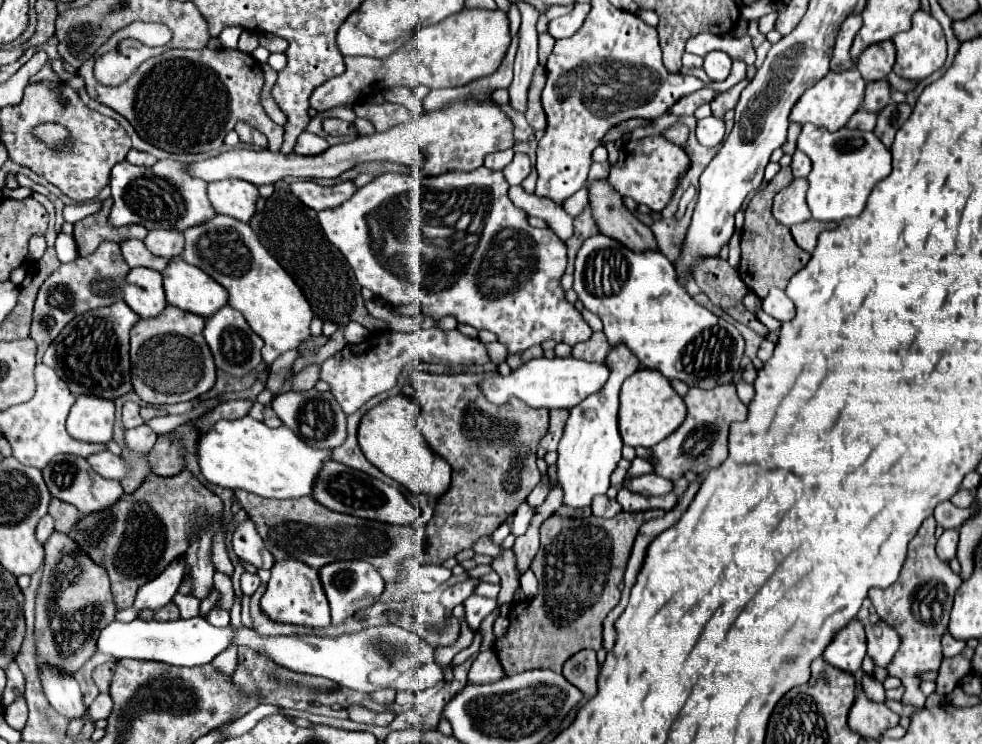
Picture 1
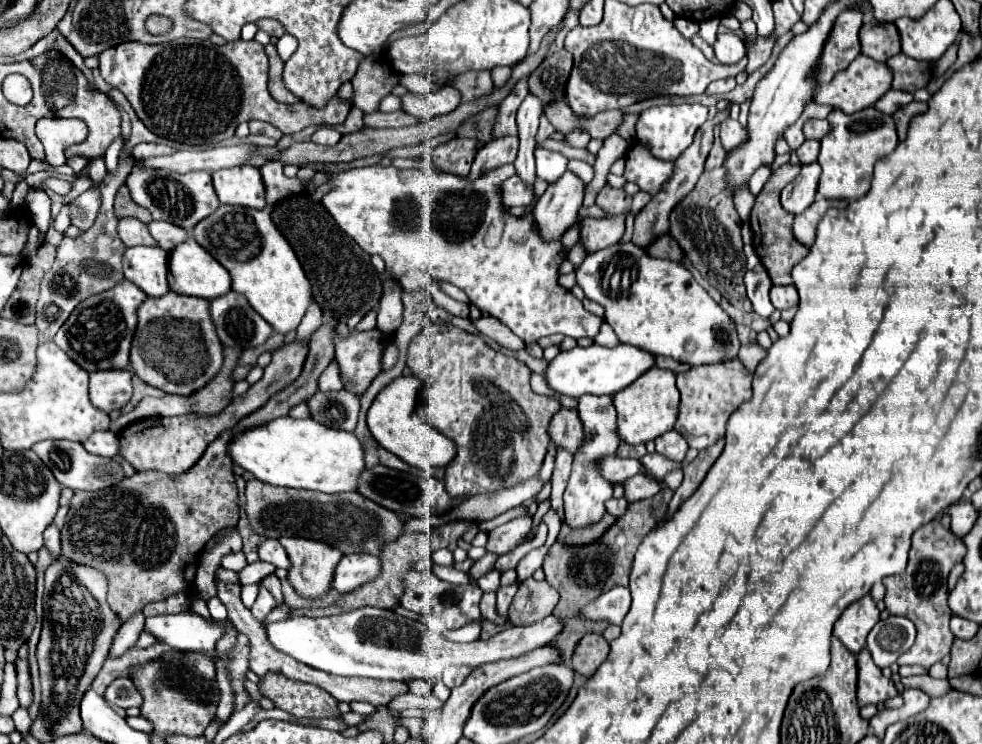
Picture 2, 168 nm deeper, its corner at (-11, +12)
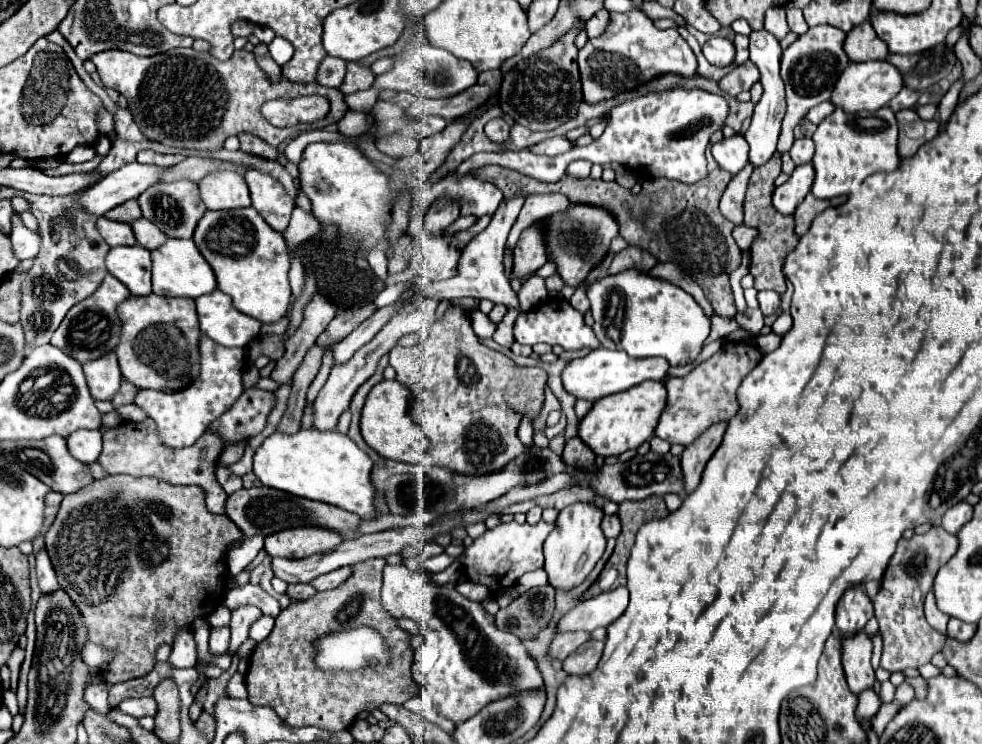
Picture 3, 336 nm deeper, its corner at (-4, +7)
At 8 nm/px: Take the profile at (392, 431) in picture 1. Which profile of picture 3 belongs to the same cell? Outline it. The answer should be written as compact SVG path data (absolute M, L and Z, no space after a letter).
M398 380L378 382L378 386L370 390L366 404L362 408L360 432L366 444L378 454L398 462L420 464L428 452L428 438L422 434L422 428L414 422L406 396L410 396L410 390L406 390L406 386L402 386Z

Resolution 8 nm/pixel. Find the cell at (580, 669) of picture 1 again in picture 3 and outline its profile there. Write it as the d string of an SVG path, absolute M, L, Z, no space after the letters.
M588 640L564 660L564 670L568 674L580 674L580 676L590 674L596 668L598 660L602 658L602 650L604 650L604 642Z

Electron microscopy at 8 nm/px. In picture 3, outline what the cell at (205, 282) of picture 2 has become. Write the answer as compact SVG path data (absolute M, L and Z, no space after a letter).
M168 238L152 252L152 292L158 296L198 298L216 288L216 276L192 240Z

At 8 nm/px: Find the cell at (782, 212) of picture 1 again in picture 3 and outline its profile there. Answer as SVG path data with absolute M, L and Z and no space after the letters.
M812 162L796 166L796 170L790 174L790 178L774 190L774 208L780 214L794 214L796 206L806 198L806 194L812 190L814 182L814 166Z

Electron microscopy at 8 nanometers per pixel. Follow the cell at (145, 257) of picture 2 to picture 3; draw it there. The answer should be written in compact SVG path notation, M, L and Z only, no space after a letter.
M138 244L134 246L116 246L106 254L106 268L116 276L134 296L146 296L150 288L150 252Z

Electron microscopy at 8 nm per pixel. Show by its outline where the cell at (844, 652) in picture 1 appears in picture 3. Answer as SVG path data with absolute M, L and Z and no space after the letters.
M854 586L844 594L836 606L836 626L840 636L854 636L864 630L866 622L874 616L872 600L862 586Z

